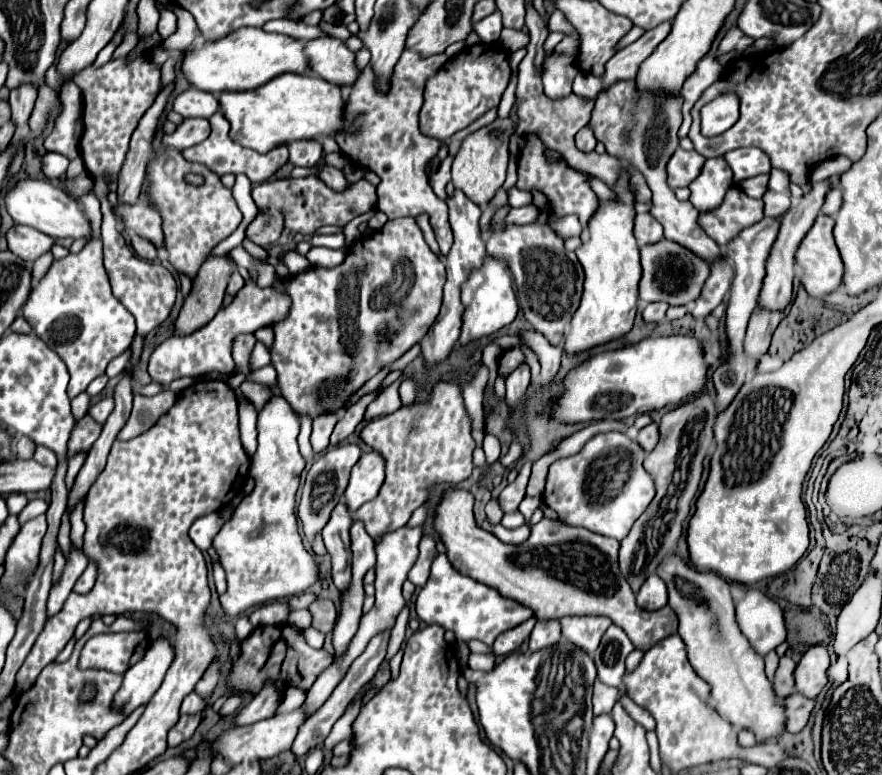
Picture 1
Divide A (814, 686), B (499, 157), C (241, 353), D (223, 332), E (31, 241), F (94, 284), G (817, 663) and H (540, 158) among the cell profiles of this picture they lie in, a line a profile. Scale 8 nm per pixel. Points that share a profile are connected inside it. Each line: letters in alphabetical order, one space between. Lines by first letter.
A G
B
C
D
E
F
H

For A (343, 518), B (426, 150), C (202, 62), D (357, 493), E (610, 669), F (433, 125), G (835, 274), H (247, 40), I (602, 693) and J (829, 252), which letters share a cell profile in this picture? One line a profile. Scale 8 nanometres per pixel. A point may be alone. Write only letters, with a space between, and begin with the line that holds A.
A
B
C H
D
E
F
G J
I

